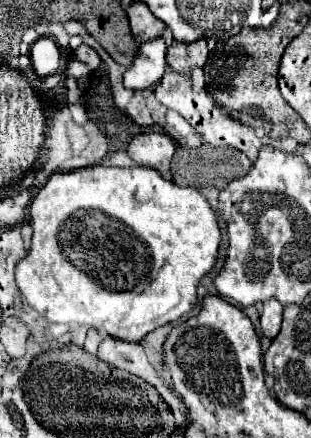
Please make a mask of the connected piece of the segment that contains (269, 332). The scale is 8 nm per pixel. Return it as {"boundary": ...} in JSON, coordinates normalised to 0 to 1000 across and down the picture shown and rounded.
{"boundary":[[[865,683],[846,692],[839,705],[839,760],[859,774],[884,774],[904,747],[904,719],[910,719],[910,696],[891,683]]]}

